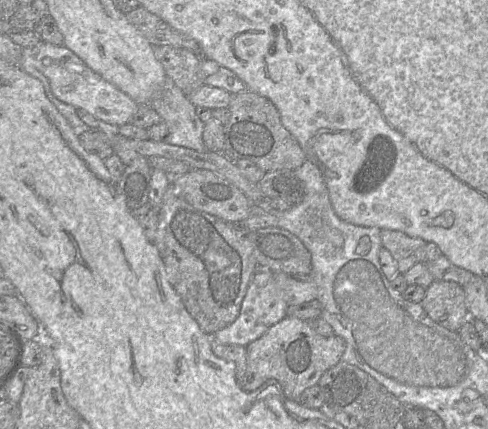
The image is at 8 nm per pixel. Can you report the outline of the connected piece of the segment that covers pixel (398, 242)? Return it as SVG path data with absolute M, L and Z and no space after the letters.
M381 229L382 247L386 248L397 262L398 273L404 274L416 263L425 263L426 242L397 230Z

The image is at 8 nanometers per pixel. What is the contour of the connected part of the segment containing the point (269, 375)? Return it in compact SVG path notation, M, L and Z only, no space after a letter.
M286 316L246 346L246 369L239 384L244 391L251 392L267 380L275 379L287 399L299 402L304 390L316 385L320 377L340 361L345 347L341 337L323 337L309 322Z

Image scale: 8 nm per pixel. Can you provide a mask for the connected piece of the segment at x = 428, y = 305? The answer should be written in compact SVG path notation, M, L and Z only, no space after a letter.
M434 280L425 289L425 297L420 304L431 320L453 332L457 332L467 320L472 320L469 318L464 289L455 282Z

